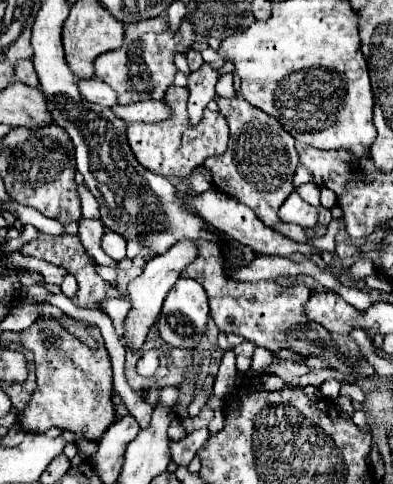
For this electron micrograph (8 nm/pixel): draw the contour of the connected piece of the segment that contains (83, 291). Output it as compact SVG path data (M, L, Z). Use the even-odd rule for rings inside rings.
M41 234L37 240L27 242L27 244L21 248L21 252L27 254L27 256L35 256L35 258L41 258L41 260L47 260L47 262L51 262L51 264L57 264L57 266L67 268L69 274L73 274L73 276L77 278L77 284L79 284L77 296L73 298L73 302L75 302L79 308L97 308L95 304L101 302L103 298L121 296L109 282L105 282L105 280L97 274L97 268L95 268L95 264L89 260L87 250L83 248L79 236L71 236L71 234L47 236L47 234Z

